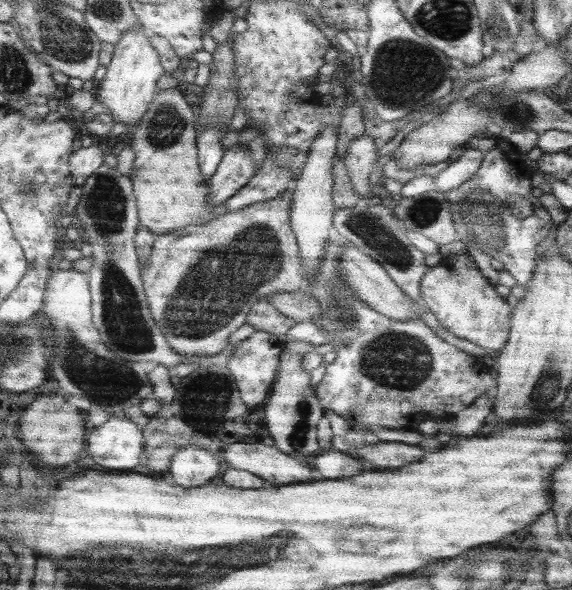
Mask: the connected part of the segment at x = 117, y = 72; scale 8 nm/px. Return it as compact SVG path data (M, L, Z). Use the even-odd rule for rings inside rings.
M139 25L131 28L114 44L113 57L106 67L106 76L97 82L96 95L104 108L110 110L115 122L126 125L127 132L137 128L137 124L147 111L148 104L159 90L156 82L165 74L157 52L149 43L148 37L143 33L144 28Z

